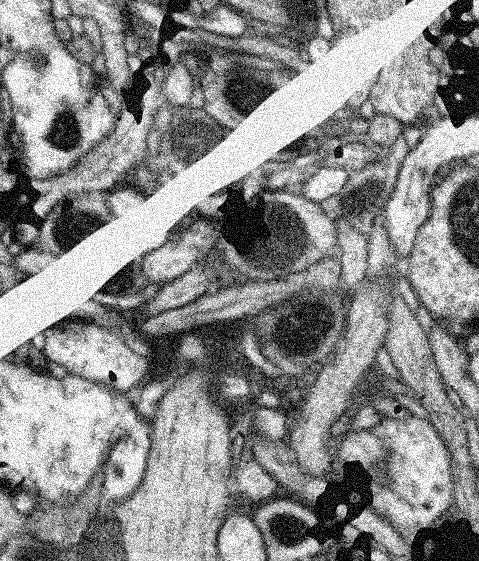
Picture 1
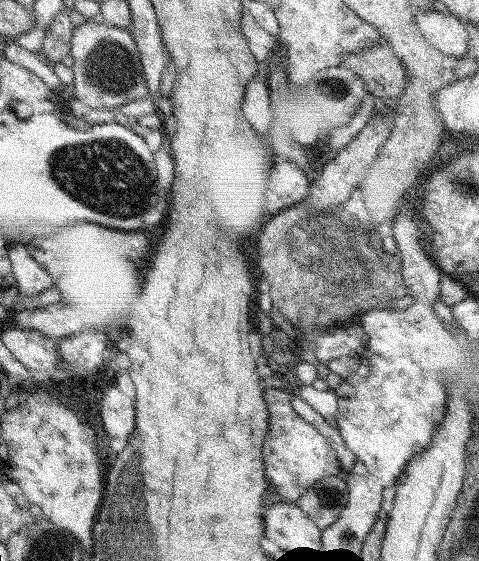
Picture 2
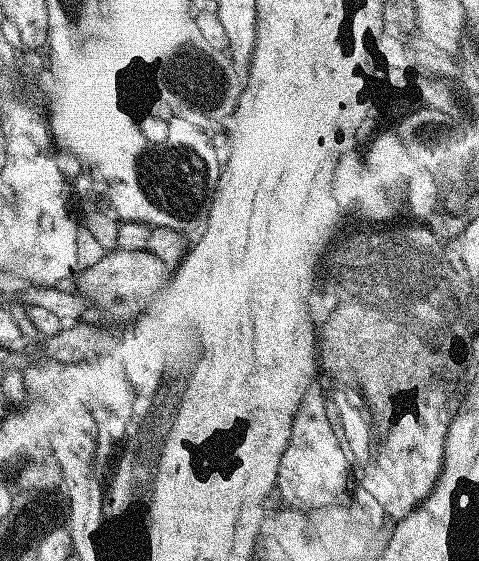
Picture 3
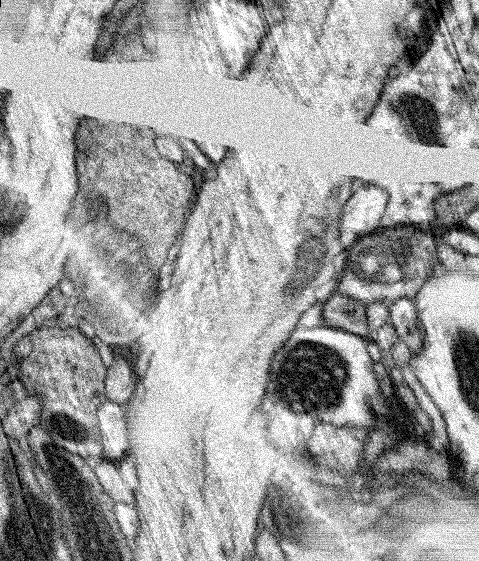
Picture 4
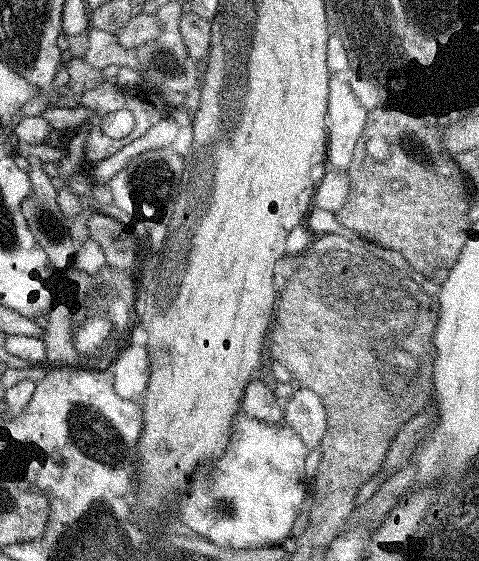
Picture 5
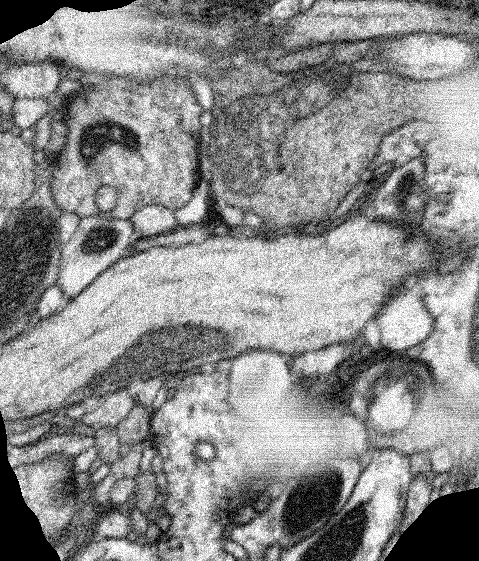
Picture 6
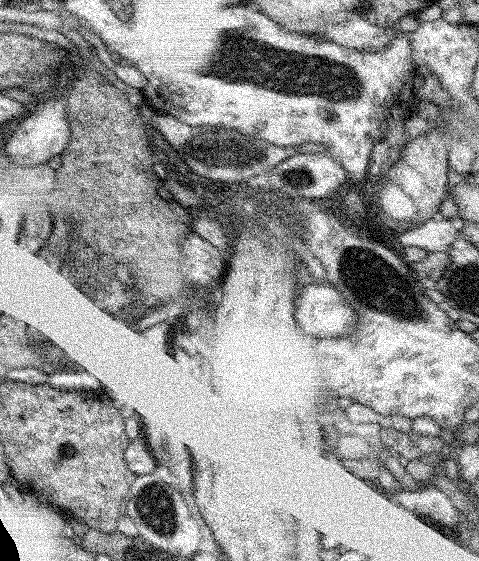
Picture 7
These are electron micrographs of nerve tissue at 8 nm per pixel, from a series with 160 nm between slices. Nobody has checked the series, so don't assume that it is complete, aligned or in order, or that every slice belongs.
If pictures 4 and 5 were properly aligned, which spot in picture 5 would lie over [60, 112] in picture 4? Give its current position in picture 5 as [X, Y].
[434, 437]

